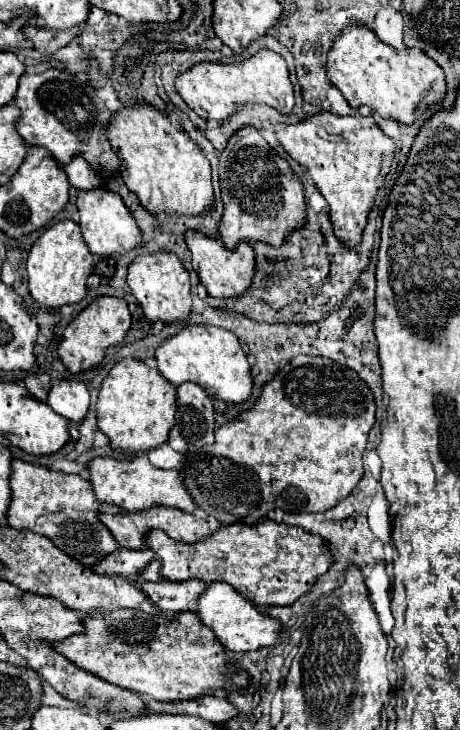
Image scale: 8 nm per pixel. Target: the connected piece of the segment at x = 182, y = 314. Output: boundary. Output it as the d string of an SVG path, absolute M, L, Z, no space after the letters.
M153 253L153 255L139 255L129 265L127 285L135 299L139 301L145 317L155 323L157 319L163 323L175 323L183 321L191 313L191 285L189 285L189 273L179 261L179 257L171 253Z

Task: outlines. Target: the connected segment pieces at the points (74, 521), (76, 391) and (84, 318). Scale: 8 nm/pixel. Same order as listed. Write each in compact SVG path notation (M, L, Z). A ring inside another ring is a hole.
M15 459L11 491L13 501L9 505L9 525L13 529L29 529L33 533L45 535L53 541L53 545L85 567L95 567L103 557L119 549L119 543L113 539L111 531L99 521L101 513L115 513L115 509L101 503L93 495L93 487L87 479L61 471L49 471L41 465Z
M79 379L59 381L57 385L51 387L47 403L55 413L59 413L61 417L79 425L87 419L87 413L89 413L87 385Z
M105 295L105 297L95 299L87 309L83 309L75 317L73 323L67 325L57 353L63 361L63 365L67 367L67 371L77 375L77 373L83 373L83 371L97 367L103 361L105 351L111 345L121 343L127 337L129 329L131 329L131 313L127 309L127 303L119 297L107 297Z

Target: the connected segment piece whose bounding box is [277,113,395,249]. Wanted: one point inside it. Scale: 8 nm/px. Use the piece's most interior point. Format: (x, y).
(346, 157)

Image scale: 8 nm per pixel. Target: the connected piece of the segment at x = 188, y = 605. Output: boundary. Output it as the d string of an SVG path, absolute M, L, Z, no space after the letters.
M199 579L191 581L161 581L161 583L143 583L143 593L151 599L153 605L161 607L167 613L183 613L183 611L195 611L195 601L199 599L199 593L203 593L207 583Z

